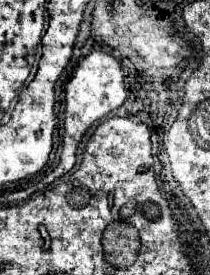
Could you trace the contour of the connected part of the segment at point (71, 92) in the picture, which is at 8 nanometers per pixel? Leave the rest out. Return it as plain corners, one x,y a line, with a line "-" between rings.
92,51
88,57
84,57
72,79
65,85
64,103
66,103
66,113
64,113
64,139
62,139
62,155
60,155
60,163
58,167
48,173
42,181
34,186
21,189
19,200
27,200
32,197
38,190
41,191
46,186
50,186
58,177
62,177
64,173
68,173
74,167
76,161
76,147
84,135
84,131
100,121
102,117
106,117
110,111
118,109
126,99
126,87
124,87
124,73
120,67
120,61
116,57
112,57
110,53
104,51

